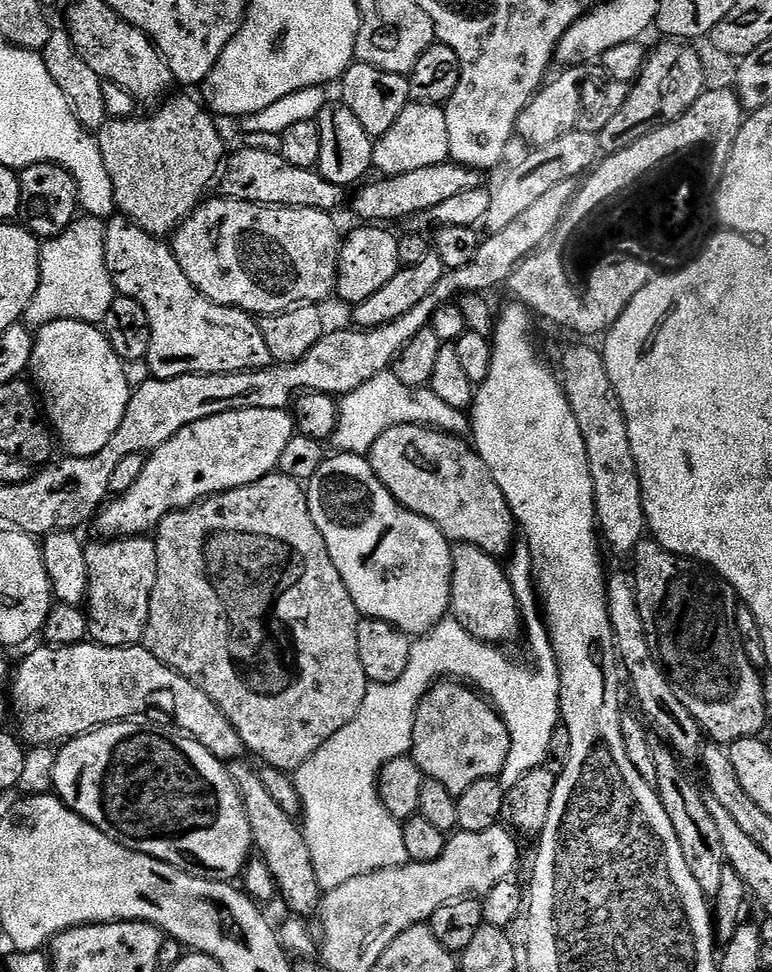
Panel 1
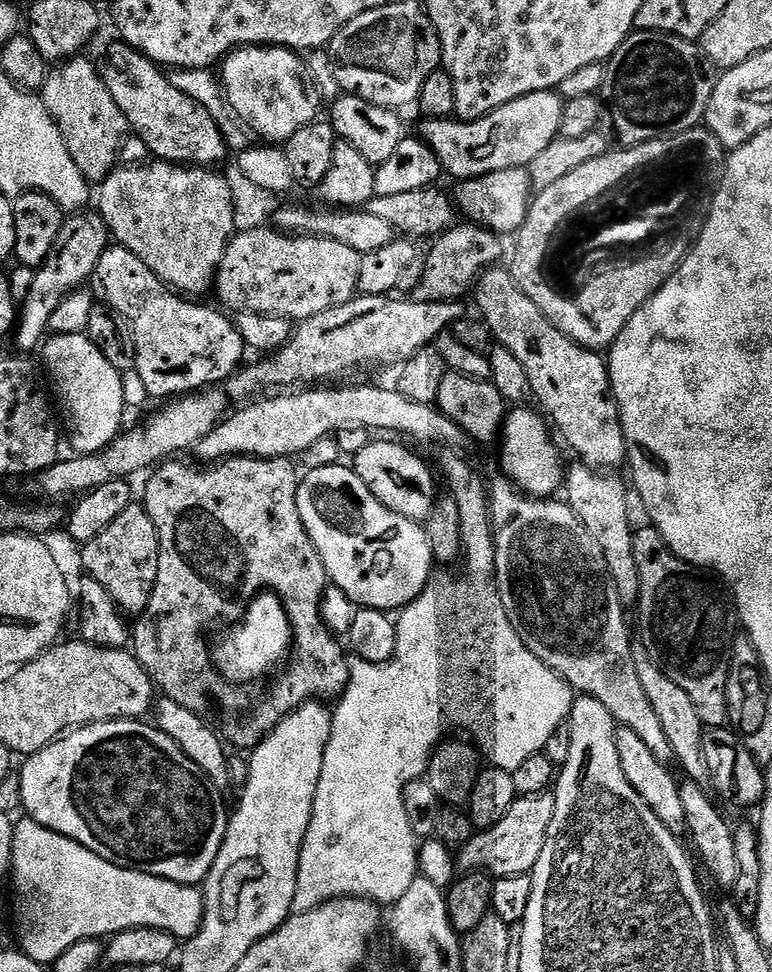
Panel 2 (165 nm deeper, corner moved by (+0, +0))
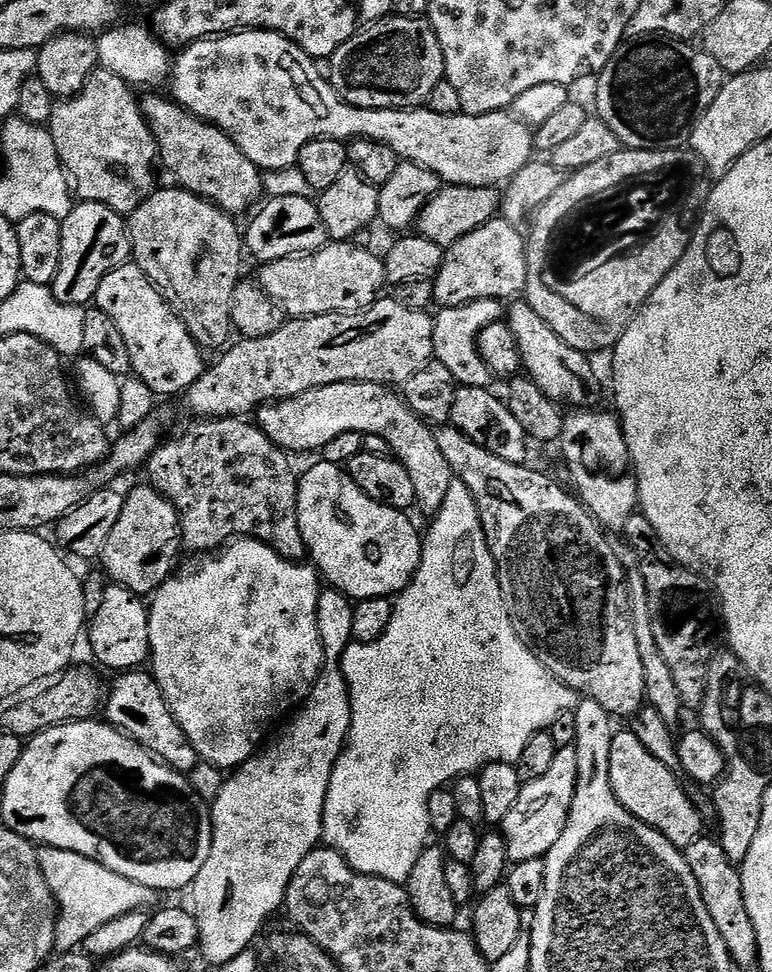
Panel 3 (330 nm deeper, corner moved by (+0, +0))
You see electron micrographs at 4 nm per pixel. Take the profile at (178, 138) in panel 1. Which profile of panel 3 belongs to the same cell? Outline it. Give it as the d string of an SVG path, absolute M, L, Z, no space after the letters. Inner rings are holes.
M179 186L157 187L152 195L139 201L126 220L128 240L132 243L131 259L159 288L164 301L172 307L174 314L186 326L201 349L223 349L229 343L228 335L233 335L232 299L240 276L240 255L246 249L242 243L241 225L235 224L233 217L223 212L219 206L195 196Z

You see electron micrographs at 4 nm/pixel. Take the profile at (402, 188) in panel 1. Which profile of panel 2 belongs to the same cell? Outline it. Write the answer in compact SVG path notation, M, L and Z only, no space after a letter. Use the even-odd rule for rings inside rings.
M527 167L494 170L490 174L459 181L455 186L454 204L459 215L461 212L465 221L479 224L481 228L487 228L504 238L519 233L528 217L528 210L532 207L534 189Z

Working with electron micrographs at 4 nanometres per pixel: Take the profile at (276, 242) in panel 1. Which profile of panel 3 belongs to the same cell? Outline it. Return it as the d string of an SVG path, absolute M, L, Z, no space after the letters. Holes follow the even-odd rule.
M328 242L314 252L270 261L260 269L262 269L258 277L260 288L292 318L321 316L331 312L361 312L376 303L381 295L380 287L385 287L386 284L383 259L364 248L359 248L356 242Z

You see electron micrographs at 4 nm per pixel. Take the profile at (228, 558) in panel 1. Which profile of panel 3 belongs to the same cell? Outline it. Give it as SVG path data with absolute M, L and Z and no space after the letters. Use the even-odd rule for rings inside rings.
M200 418L173 440L165 439L148 459L147 483L175 506L180 516L180 539L192 552L208 554L219 549L227 538L261 540L287 560L303 561L306 556L304 539L298 530L296 513L297 473L292 473L289 453L285 452L255 423L244 418L213 420Z

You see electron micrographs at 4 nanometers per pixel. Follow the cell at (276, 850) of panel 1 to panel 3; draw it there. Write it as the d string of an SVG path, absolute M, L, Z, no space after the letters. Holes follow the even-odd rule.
M128 670L117 676L120 677L113 682L112 689L109 692L107 689L106 703L102 708L102 712L108 715L105 716L107 723L125 732L130 739L137 740L156 759L163 760L178 772L187 773L190 768L190 745L182 726L178 726L169 710L156 677L144 670Z

